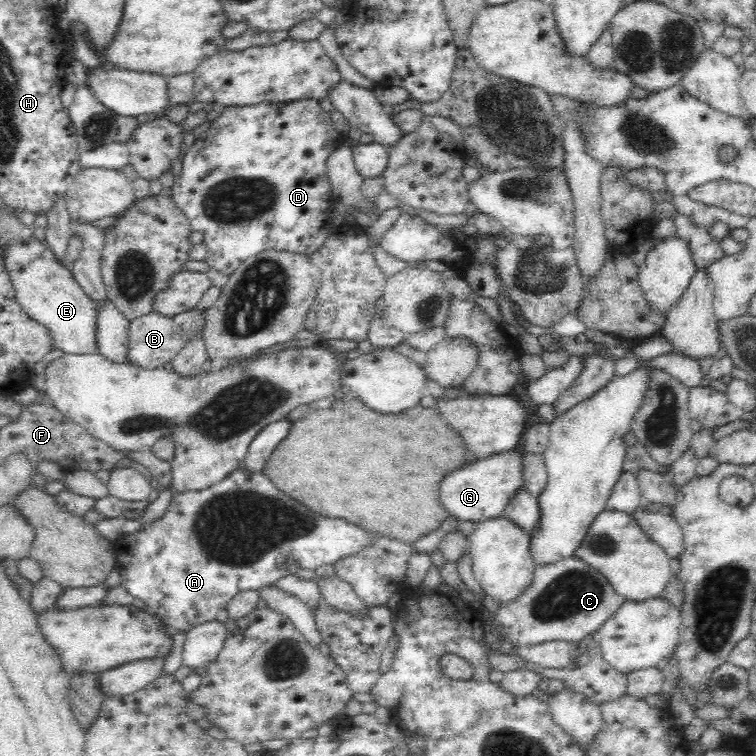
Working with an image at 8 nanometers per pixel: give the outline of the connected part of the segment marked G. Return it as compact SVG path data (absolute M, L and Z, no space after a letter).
M514 450L468 462L442 480L440 503L458 520L480 522L503 517L506 506L523 489L522 454Z

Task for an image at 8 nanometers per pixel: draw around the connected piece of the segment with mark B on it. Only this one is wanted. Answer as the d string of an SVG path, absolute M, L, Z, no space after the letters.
M197 307L176 316L164 316L152 311L130 321L127 330L127 362L146 369L160 368L166 362L172 362L186 342L202 333L206 322L205 312Z

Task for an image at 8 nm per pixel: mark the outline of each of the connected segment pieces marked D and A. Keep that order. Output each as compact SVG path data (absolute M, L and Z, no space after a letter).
M316 99L296 100L296 102L288 102L288 104L260 102L260 104L254 104L254 106L230 106L224 108L220 116L212 121L210 128L186 149L182 158L180 175L175 177L174 184L169 192L174 204L178 205L178 208L182 210L189 220L191 230L202 233L201 242L207 248L205 261L210 267L216 272L230 277L246 259L268 249L304 255L310 255L316 249L319 249L323 245L322 242L312 242L312 236L328 226L328 216L332 205L338 201L333 194L332 185L327 175L326 161L329 154L336 150L342 141L342 135L331 125L329 113L322 109L320 101Z
M234 470L224 480L200 491L176 494L166 514L146 523L138 532L115 540L113 552L121 584L133 598L146 603L147 610L157 615L174 633L188 632L194 625L216 620L220 610L242 591L257 591L274 585L276 580L295 574L299 568L315 570L338 559L352 556L366 548L376 536L348 524L342 518L326 518L312 512L279 490L264 472Z

